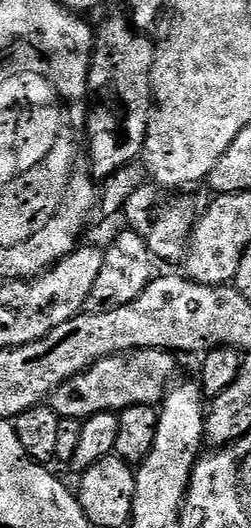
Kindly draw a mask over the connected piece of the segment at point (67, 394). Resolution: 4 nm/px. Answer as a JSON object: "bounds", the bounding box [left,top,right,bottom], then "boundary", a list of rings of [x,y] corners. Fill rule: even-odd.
{"bounds":[53,350,178,420],"boundary":[[[136,350],[117,358],[102,358],[95,366],[54,391],[53,408],[61,419],[85,420],[97,414],[129,410],[132,406],[157,407],[175,381],[173,378],[174,369],[178,366],[177,360],[169,350]]]}

